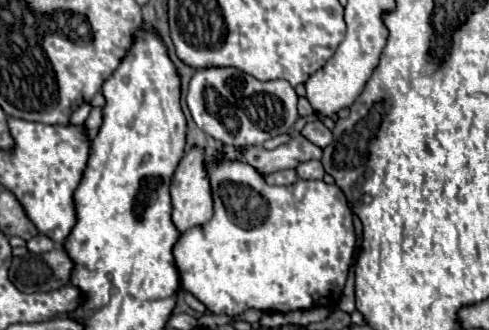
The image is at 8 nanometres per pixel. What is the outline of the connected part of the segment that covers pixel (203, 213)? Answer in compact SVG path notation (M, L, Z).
M194 147L182 157L172 177L172 223L180 233L208 223L212 217L210 183L202 161L204 153Z

